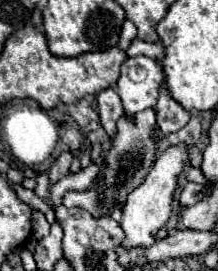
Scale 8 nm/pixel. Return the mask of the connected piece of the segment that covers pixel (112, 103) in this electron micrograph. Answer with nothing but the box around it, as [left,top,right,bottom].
[97,89,123,139]

